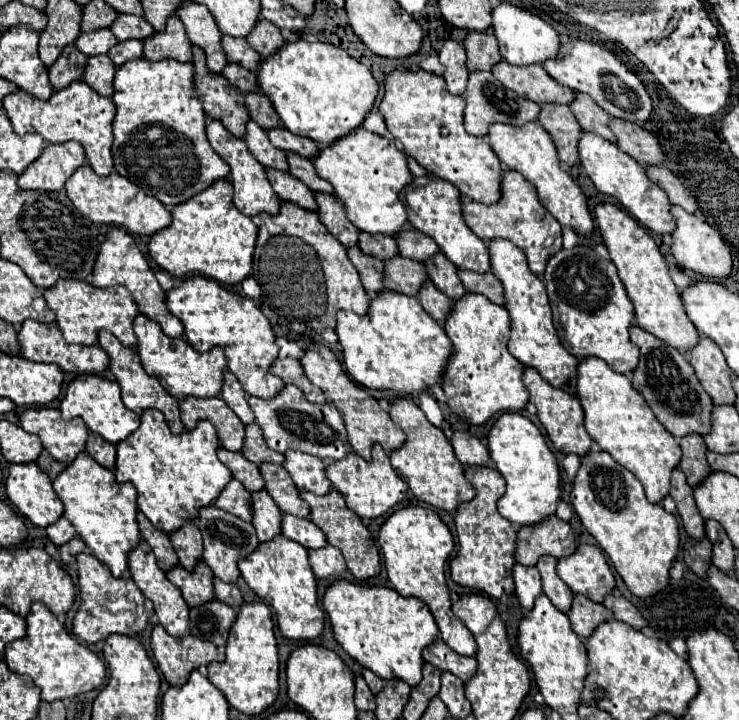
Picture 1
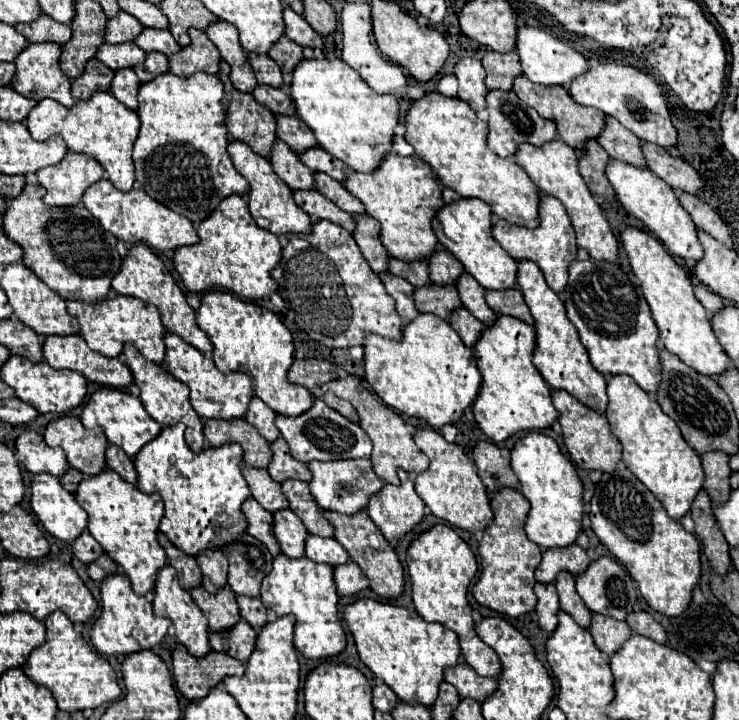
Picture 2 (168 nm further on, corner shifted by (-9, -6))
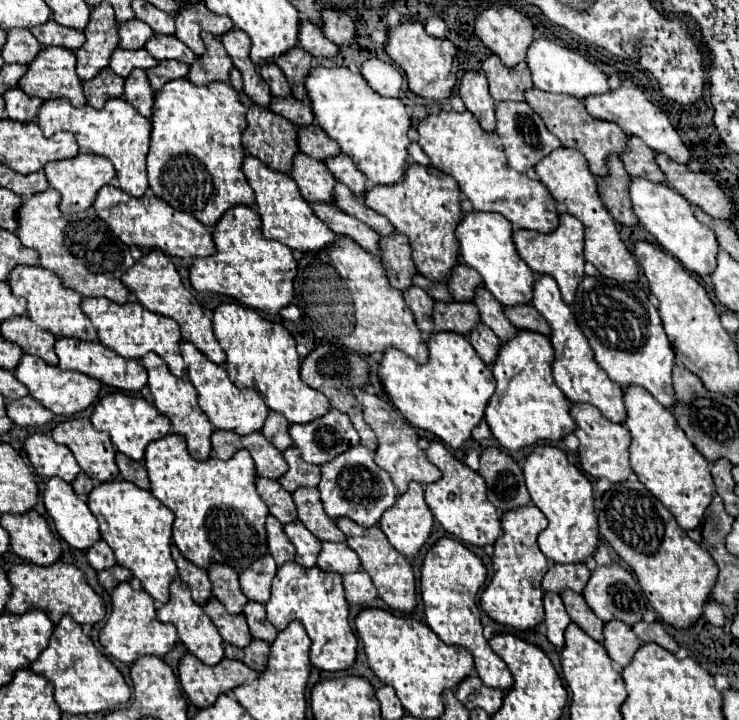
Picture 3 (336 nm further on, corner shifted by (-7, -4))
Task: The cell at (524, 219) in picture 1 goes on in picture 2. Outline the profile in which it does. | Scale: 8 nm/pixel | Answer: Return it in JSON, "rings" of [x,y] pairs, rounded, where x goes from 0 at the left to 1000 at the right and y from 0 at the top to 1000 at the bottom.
{"rings":[[[732,274],[729,282],[729,296],[732,296],[732,313],[727,318],[713,318],[713,315],[702,315],[702,313],[691,313],[681,304],[667,304],[667,329],[670,335],[697,360],[697,363],[724,363],[737,388],[740,396],[751,404],[759,407],[767,396],[767,385],[770,385],[770,368],[778,363],[781,357],[781,338],[778,338],[778,321],[773,313],[773,304],[765,293],[765,288],[751,276],[751,274]]]}

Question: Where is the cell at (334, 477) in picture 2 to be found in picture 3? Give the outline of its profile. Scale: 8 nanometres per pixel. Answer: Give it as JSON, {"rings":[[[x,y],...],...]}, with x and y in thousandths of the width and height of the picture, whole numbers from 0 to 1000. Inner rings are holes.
{"rings":[[[483,618],[467,629],[461,629],[451,640],[434,646],[434,671],[429,674],[429,679],[434,685],[440,713],[448,721],[472,718],[491,732],[502,732],[502,729],[510,729],[518,710],[535,699],[537,679],[535,679],[529,663],[507,646],[505,635],[507,632],[502,624]],[[459,663],[461,663],[461,674],[459,674]]]}

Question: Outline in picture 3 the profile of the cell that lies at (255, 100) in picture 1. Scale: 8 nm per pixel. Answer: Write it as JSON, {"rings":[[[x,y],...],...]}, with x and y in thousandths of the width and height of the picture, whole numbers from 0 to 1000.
{"rings":[[[432,174],[405,176],[402,179],[402,201],[405,201],[405,210],[410,210],[413,215],[432,221],[432,224],[461,213],[459,201],[453,201],[453,196],[445,193],[437,185],[437,179],[432,179]]]}

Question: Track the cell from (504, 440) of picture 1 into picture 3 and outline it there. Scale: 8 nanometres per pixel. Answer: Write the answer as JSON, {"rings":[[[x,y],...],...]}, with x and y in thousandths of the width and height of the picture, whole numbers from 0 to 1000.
{"rings":[[[727,618],[710,635],[708,663],[719,696],[740,718],[743,729],[727,746],[735,771],[751,782],[789,782],[808,760],[811,738],[808,718],[802,715],[802,685],[797,665],[770,643],[767,632],[748,618]]]}

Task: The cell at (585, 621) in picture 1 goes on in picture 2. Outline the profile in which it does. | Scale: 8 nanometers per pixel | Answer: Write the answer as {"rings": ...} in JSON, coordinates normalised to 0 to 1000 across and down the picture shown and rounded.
{"rings":[[[802,854],[797,876],[805,888],[808,901],[824,913],[832,910],[840,901],[840,896],[857,882],[854,871],[846,863],[835,863],[821,854]]]}

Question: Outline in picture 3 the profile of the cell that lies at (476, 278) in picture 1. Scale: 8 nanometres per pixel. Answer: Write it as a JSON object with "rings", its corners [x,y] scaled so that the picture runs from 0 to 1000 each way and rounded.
{"rings":[[[697,424],[697,429],[681,429],[681,435],[700,457],[727,460],[732,465],[746,463],[740,446],[727,435],[727,429],[721,424]]]}

